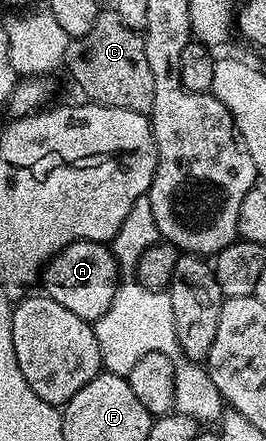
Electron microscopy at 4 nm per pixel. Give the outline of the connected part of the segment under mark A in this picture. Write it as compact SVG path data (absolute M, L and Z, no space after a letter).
M74 241L46 264L43 270L43 293L44 296L55 299L55 303L63 303L67 311L75 311L79 319L92 323L108 311L111 299L115 299L119 284L117 272L117 258L113 256L112 248L108 244L99 241Z

